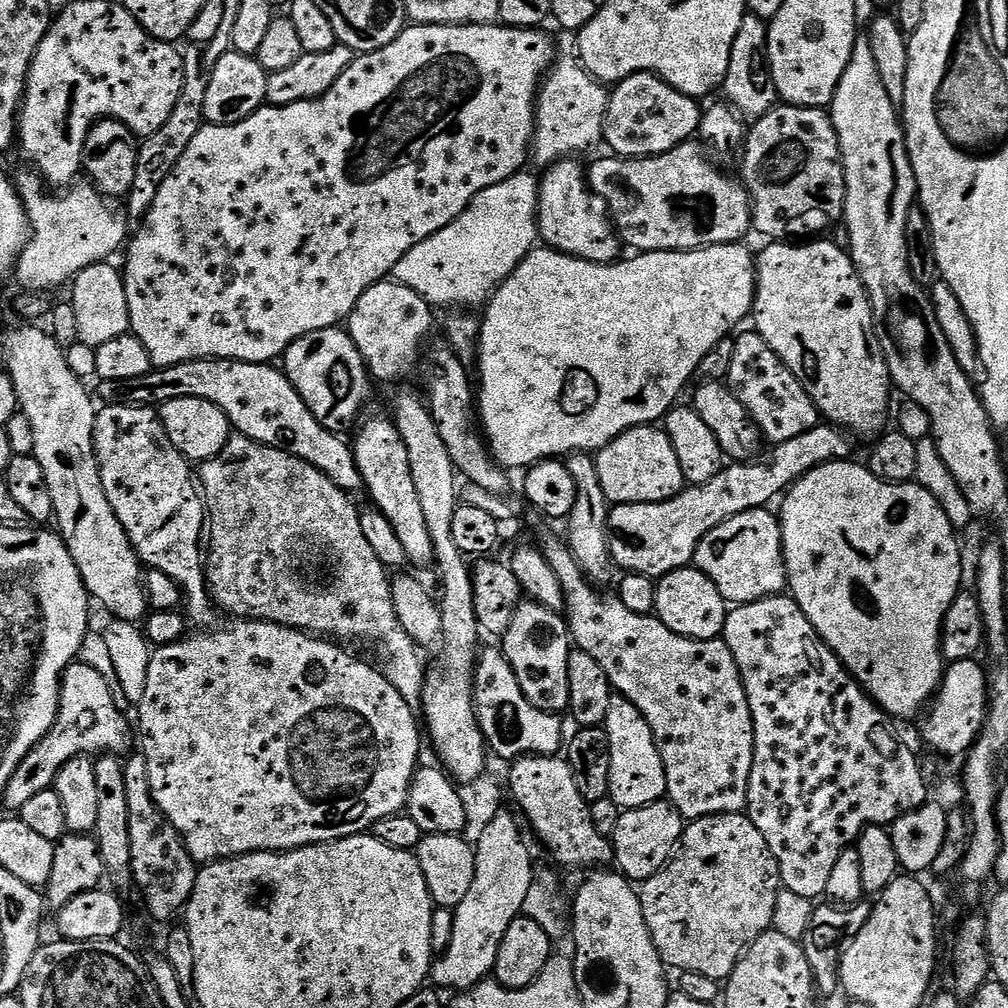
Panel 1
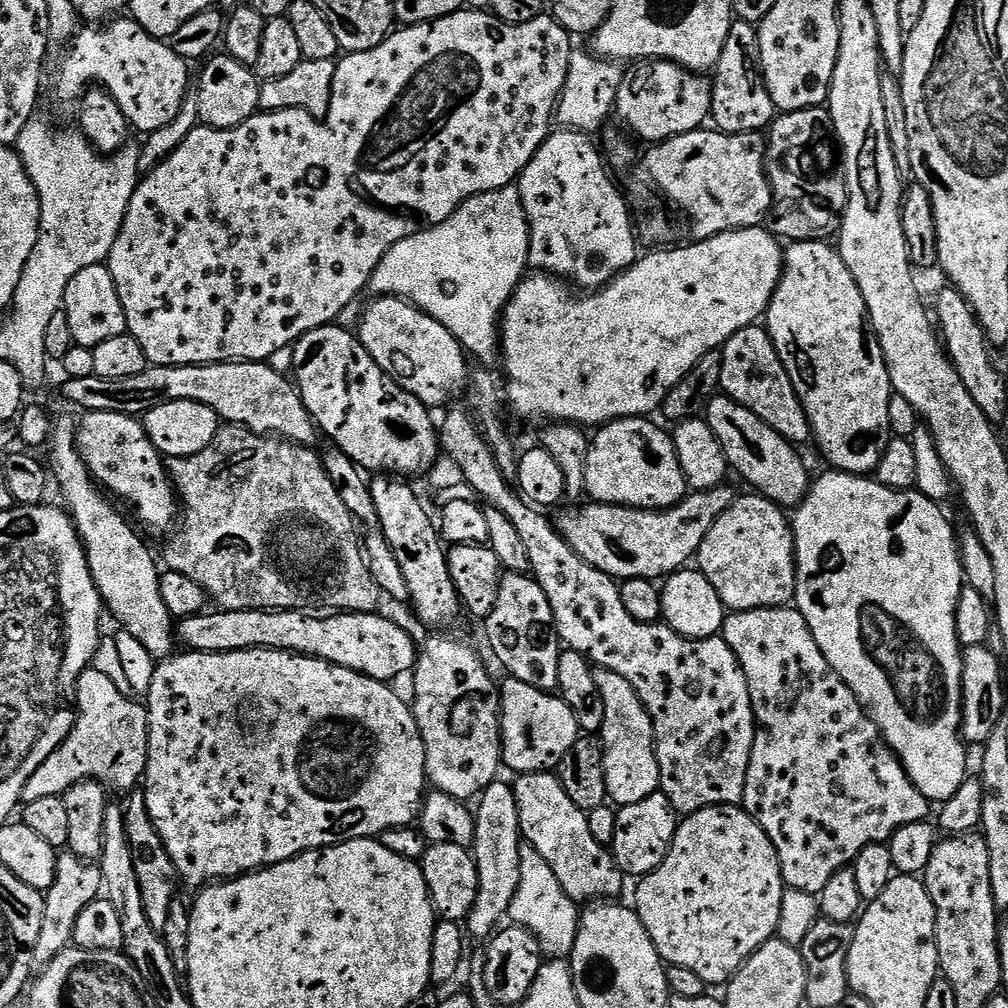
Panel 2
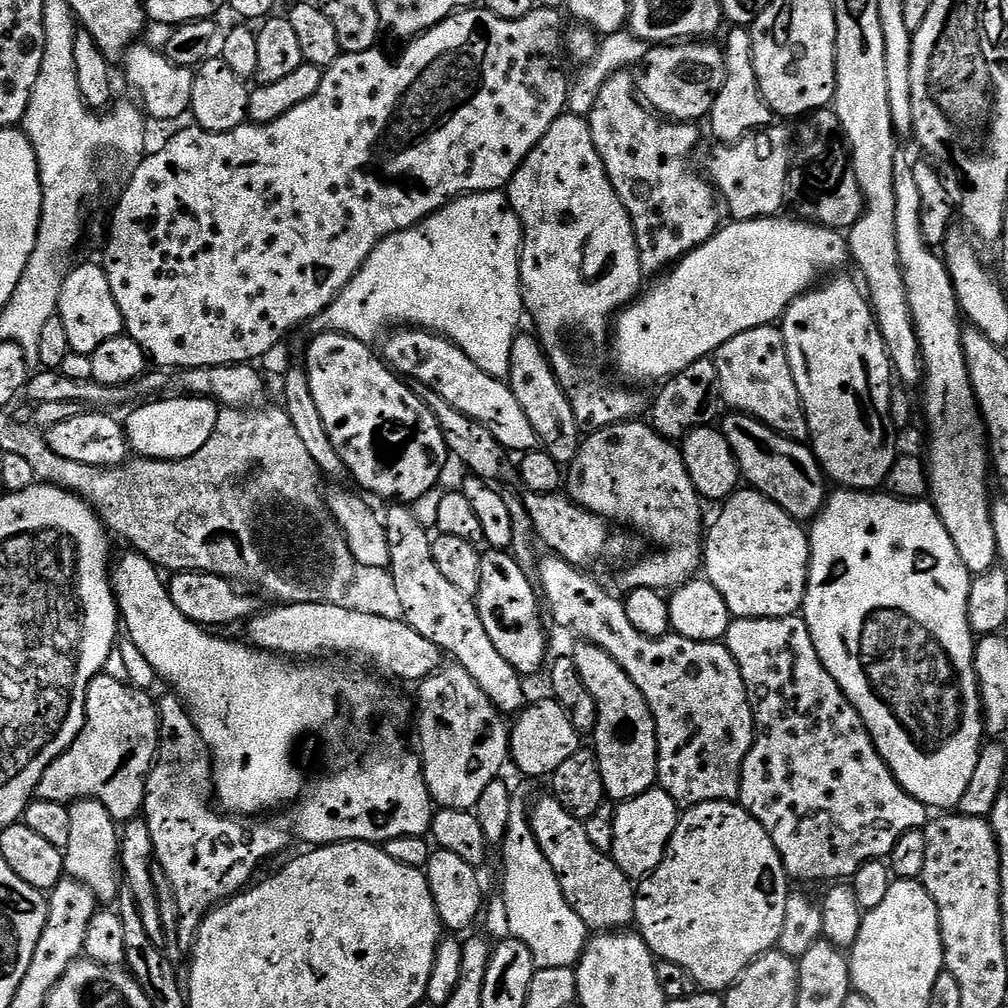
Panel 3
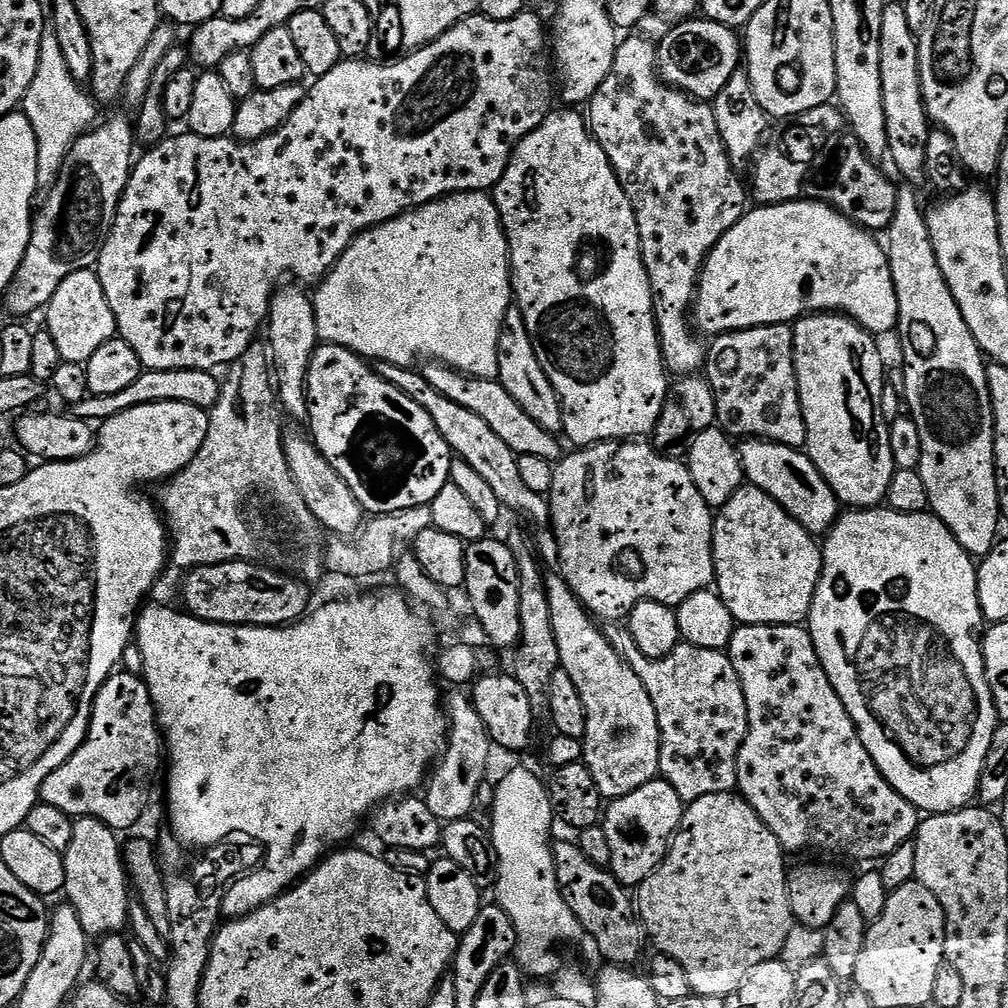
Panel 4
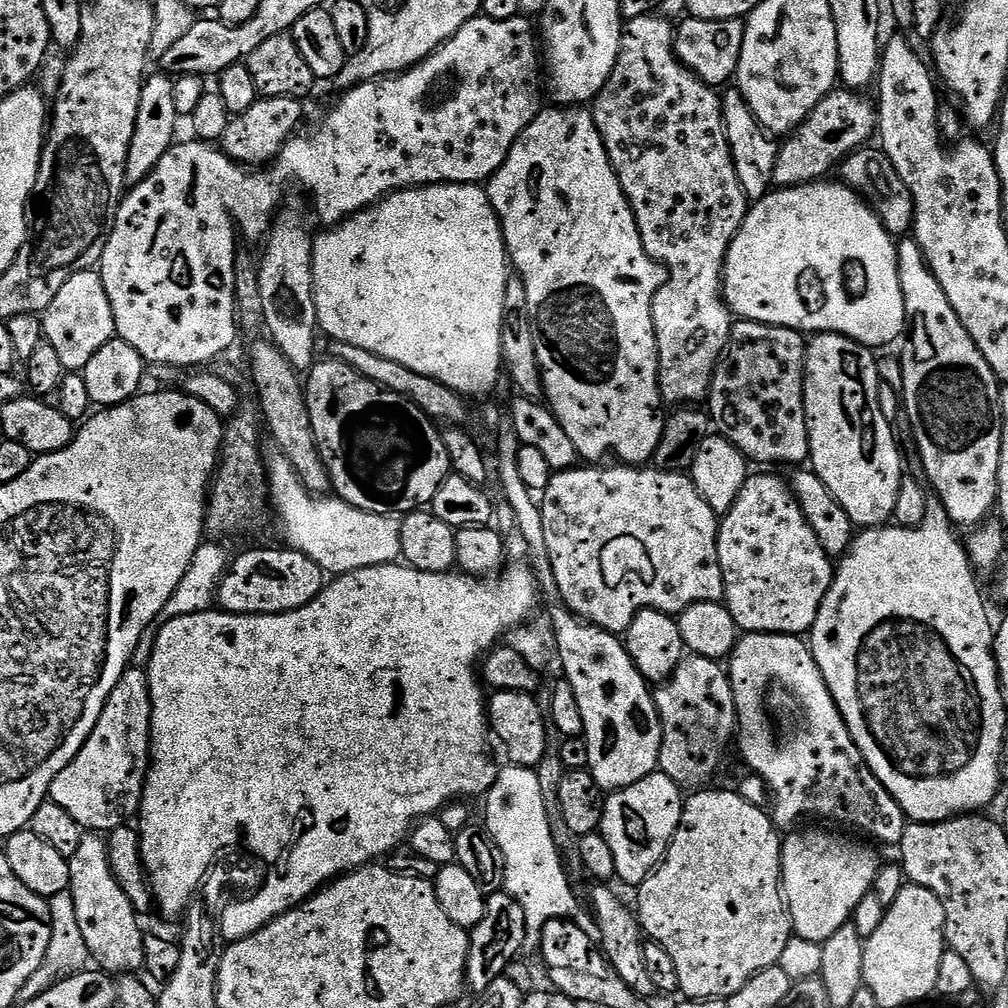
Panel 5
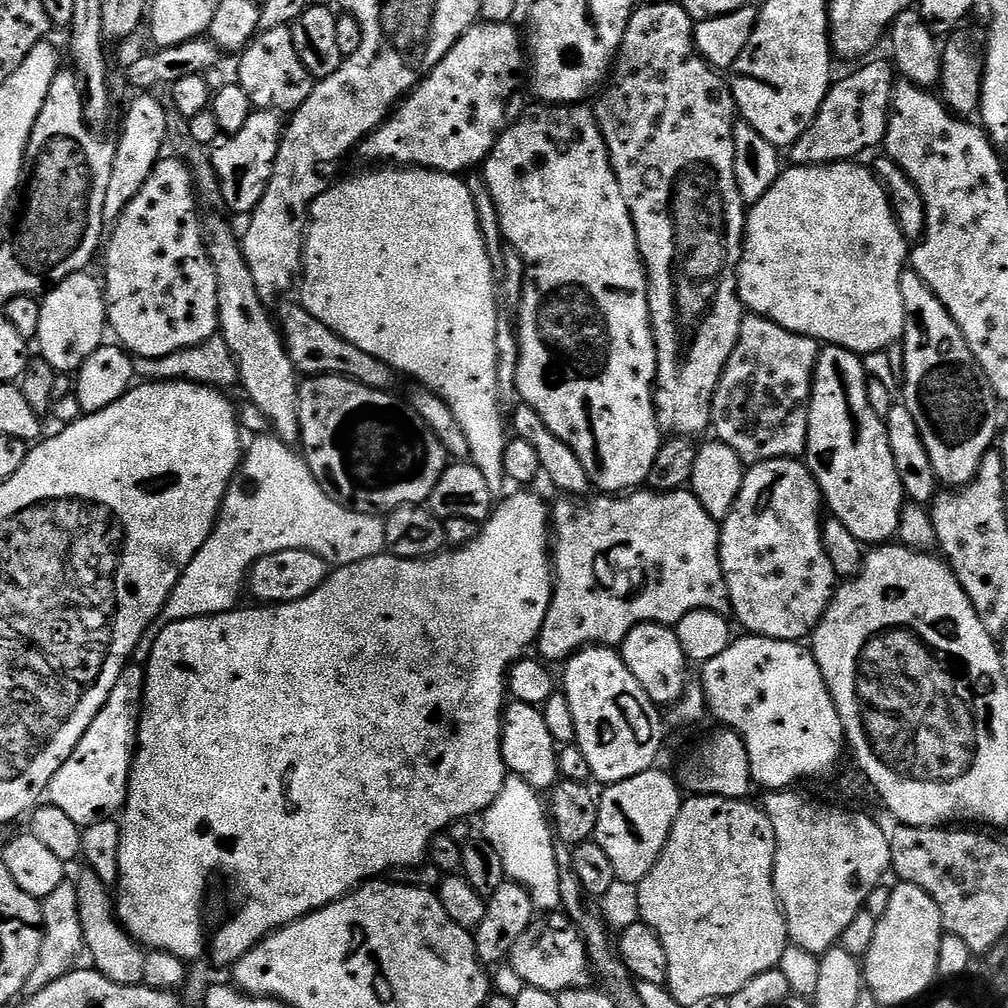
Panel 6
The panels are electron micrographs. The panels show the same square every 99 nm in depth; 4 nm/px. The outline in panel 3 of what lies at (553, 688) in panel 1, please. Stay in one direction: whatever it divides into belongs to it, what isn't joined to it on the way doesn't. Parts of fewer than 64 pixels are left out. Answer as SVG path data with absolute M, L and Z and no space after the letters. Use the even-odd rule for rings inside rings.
M485 551L480 558L480 589L474 599L482 626L486 626L490 642L494 642L494 650L498 650L498 654L502 654L502 658L506 658L506 662L510 662L521 676L531 678L540 667L545 667L548 640L540 621L542 604L538 599L538 588L533 581L532 584L528 581L527 574L526 568L518 564L511 551Z

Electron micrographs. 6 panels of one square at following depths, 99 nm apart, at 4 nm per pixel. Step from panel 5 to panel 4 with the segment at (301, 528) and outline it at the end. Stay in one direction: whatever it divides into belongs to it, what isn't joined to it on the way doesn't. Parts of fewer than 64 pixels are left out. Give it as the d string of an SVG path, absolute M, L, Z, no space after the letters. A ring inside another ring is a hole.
M402 510L390 516L373 515L355 538L332 538L326 544L326 568L340 576L376 576L393 567L401 551L403 540L415 541L422 530L432 527L432 513L428 510Z

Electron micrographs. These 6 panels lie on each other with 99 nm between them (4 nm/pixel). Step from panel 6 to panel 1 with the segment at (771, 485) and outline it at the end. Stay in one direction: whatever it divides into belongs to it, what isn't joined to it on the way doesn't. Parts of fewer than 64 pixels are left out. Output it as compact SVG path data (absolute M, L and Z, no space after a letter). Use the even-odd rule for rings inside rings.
M755 508L722 522L722 526L710 530L710 534L700 540L694 564L714 581L722 598L729 605L749 604L755 600L764 600L768 596L781 595L788 588L788 571L784 565L782 530L777 513L768 508Z

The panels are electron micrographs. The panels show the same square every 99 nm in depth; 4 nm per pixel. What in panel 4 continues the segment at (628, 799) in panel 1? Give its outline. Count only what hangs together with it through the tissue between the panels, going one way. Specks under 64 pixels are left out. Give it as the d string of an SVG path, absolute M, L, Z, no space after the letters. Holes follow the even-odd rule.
M549 571L544 577L544 582L549 598L550 625L553 626L554 642L557 643L560 655L559 667L564 668L570 674L570 678L574 678L574 686L578 686L578 692L582 694L582 704L586 706L586 734L582 741L582 760L587 764L590 774L594 774L594 782L598 782L600 795L605 801L611 802L638 790L638 786L646 786L646 782L657 779L660 771L658 718L654 714L650 694L646 694L638 674L634 674L631 666L610 643L602 628L599 628L601 625L576 597L574 590L570 590L559 571Z

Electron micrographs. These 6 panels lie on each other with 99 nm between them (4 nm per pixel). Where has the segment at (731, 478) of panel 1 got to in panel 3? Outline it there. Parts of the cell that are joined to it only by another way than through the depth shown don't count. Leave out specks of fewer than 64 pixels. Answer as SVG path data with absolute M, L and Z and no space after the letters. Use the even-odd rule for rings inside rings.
M528 492L524 496L524 502L529 512L535 539L541 545L544 543L549 553L562 557L566 562L577 566L588 566L591 560L596 560L599 556L605 556L608 560L632 562L641 555L639 544L641 541L635 535L624 530L616 530L620 532L612 532L608 536L609 521L586 511L581 504L574 503L567 495Z

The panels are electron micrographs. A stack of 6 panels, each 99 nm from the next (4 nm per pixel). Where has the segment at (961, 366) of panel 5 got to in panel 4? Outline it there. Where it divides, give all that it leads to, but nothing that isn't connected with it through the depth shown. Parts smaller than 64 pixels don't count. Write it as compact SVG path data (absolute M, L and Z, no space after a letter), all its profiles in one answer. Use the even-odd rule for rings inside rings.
M901 187L896 194L896 206L894 218L886 230L886 251L888 253L888 265L892 281L896 287L898 298L898 333L904 343L904 384L902 383L902 400L906 405L906 412L912 415L916 423L916 436L920 439L920 464L918 471L922 474L922 482L926 482L926 494L928 495L928 507L933 516L937 516L941 522L954 534L954 538L973 558L982 558L990 554L993 544L998 539L996 531L1000 528L1002 517L998 506L998 486L996 485L996 467L994 466L994 410L990 402L990 386L986 378L988 364L986 357L981 352L978 342L974 342L974 334L970 334L970 326L966 326L966 318L962 318L962 310L958 310L958 302L954 302L954 294L950 294L950 286L946 286L946 278L942 278L942 270L938 266L938 258L934 254L934 242L930 242L930 230L926 219L925 209L920 209L920 200L908 188Z

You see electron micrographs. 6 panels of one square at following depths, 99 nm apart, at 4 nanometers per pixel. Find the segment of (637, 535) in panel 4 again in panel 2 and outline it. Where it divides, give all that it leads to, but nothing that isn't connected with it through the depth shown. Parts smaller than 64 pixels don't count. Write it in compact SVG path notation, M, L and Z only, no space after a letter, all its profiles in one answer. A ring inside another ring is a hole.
M627 416L625 420L610 420L607 424L599 429L597 436L591 437L588 453L586 454L586 493L595 503L598 504L622 504L626 508L647 508L649 510L659 510L662 508L673 508L679 504L685 496L689 495L690 489L688 483L684 480L682 466L678 462L676 447L672 441L671 435L666 431L663 432L656 424L651 424L651 419L641 418L638 416Z

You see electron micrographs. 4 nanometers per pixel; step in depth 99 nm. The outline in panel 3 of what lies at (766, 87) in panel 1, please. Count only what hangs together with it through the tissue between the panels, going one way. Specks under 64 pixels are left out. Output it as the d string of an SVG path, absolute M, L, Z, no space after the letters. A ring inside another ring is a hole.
M732 26L727 30L728 37L722 40L726 78L722 82L722 90L718 90L714 98L711 112L706 117L707 123L712 123L712 132L717 136L720 144L734 144L757 130L767 129L774 120L772 107L764 101L764 95L758 86L758 74L754 70L751 31L744 26Z

